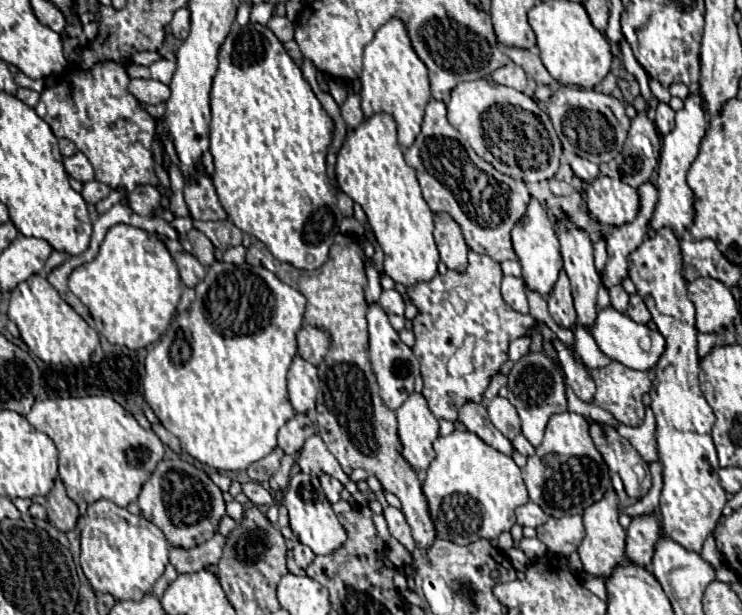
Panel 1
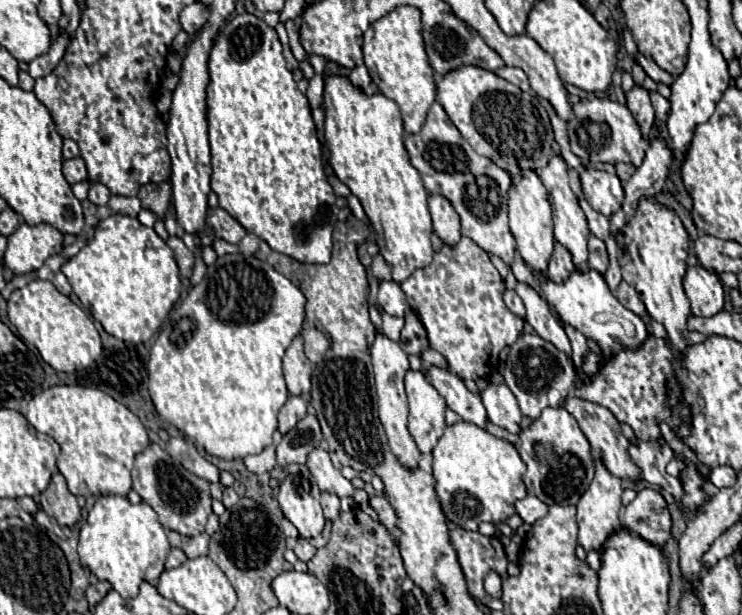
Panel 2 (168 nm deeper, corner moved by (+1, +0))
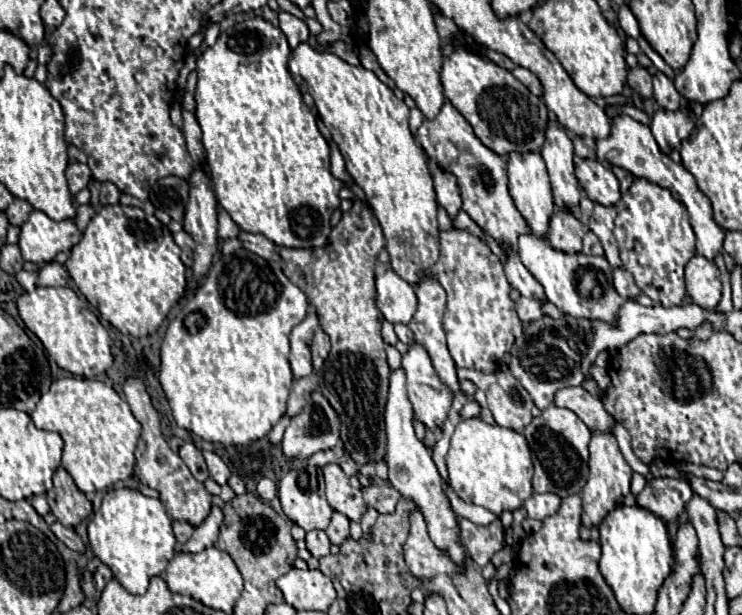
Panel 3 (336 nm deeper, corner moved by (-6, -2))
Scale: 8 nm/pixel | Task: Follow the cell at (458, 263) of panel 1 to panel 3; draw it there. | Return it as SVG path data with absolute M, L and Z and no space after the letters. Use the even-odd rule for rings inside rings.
M444 170L434 172L434 190L436 190L436 202L440 208L448 212L448 216L454 220L456 214L462 208L460 190L456 184L456 178Z

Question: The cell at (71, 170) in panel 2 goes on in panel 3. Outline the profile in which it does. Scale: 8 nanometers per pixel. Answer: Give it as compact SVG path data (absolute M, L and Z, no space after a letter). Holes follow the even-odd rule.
M72 162L66 170L66 178L68 178L68 188L72 192L72 196L76 196L82 188L88 186L92 174L90 174L90 168L86 164L80 164L80 162Z

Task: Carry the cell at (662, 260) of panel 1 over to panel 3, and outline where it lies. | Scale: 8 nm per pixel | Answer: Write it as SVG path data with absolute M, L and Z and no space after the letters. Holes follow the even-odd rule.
M638 178L626 196L622 196L618 204L618 216L616 216L616 228L614 236L620 246L620 258L624 264L624 270L628 270L634 276L636 286L658 306L670 308L670 306L682 306L686 300L686 284L684 284L684 266L686 262L696 254L696 236L690 226L688 212L684 206L672 198L672 194L656 184L650 184L644 178Z

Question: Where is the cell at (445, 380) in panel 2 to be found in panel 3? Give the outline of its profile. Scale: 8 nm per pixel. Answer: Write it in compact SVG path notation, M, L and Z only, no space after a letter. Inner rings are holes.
M422 278L422 282L418 282L418 286L416 286L416 296L418 296L418 310L412 316L412 322L408 322L408 328L412 330L414 340L420 342L428 350L432 366L434 366L436 374L440 376L440 380L444 382L444 386L450 392L456 394L456 392L462 390L462 386L460 386L460 380L456 376L456 366L452 362L452 356L450 356L450 352L446 348L446 334L442 330L442 314L444 314L444 308L446 308L444 288L434 278Z

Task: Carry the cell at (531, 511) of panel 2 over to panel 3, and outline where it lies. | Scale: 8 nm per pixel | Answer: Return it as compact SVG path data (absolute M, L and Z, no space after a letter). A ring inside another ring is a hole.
M532 494L526 502L524 508L528 510L528 516L534 520L544 520L560 508L560 498L556 494Z

